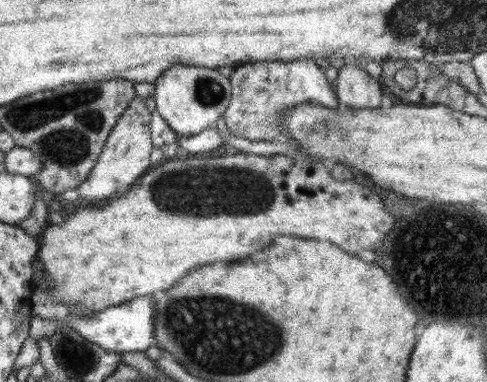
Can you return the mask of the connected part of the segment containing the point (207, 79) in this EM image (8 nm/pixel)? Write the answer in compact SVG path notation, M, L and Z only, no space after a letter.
M176 64L158 76L154 98L156 112L168 123L168 126L179 135L194 136L206 128L216 126L216 120L223 116L231 99L231 82L218 70L198 66Z

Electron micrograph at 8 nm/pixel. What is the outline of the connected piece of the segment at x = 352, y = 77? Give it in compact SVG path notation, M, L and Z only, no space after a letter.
M348 60L338 69L334 90L338 102L349 108L380 108L382 106L381 81L372 78Z

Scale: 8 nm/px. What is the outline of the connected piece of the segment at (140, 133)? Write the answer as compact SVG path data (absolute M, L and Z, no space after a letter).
M136 96L126 112L122 112L120 120L114 124L105 148L102 149L96 164L86 180L78 186L78 194L82 203L104 202L111 197L126 192L148 170L150 153L153 144L151 139L151 112L146 107L144 99Z

